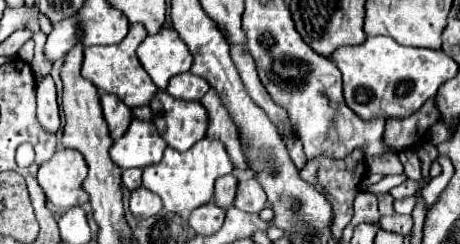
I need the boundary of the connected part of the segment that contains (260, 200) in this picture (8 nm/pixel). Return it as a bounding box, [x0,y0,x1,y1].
[233,178,267,214]

